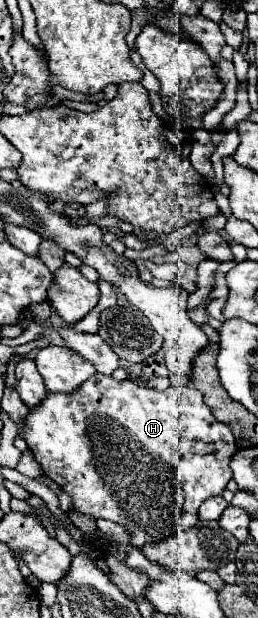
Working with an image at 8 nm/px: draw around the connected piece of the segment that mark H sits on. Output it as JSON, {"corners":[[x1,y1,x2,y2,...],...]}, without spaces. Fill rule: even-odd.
{"corners":[[95,373,89,381,85,381,79,387,79,393,71,393,71,395,63,395,63,393,49,393,47,399,43,401,43,405,39,405,39,409,31,409,27,419,25,419,25,429,19,431,19,435,27,441,31,453,35,455,37,463,41,465,43,473,55,481,71,499,73,499,73,509,77,513,95,517,95,519,109,519,115,521,119,525,125,527,125,531,131,537,131,545,135,547,143,547,147,543,159,543,175,533,187,531,191,527,197,525,197,509,199,505,207,499,207,497,215,497,221,495,227,489,227,483,231,479,231,469,229,469,229,461,235,455,235,439,233,433,227,425,219,423,213,415,211,409,205,405,201,391,191,389,191,387,169,387,167,391,155,391,155,389,139,389,131,379,127,381,115,381,113,377,103,377,101,373]]}

